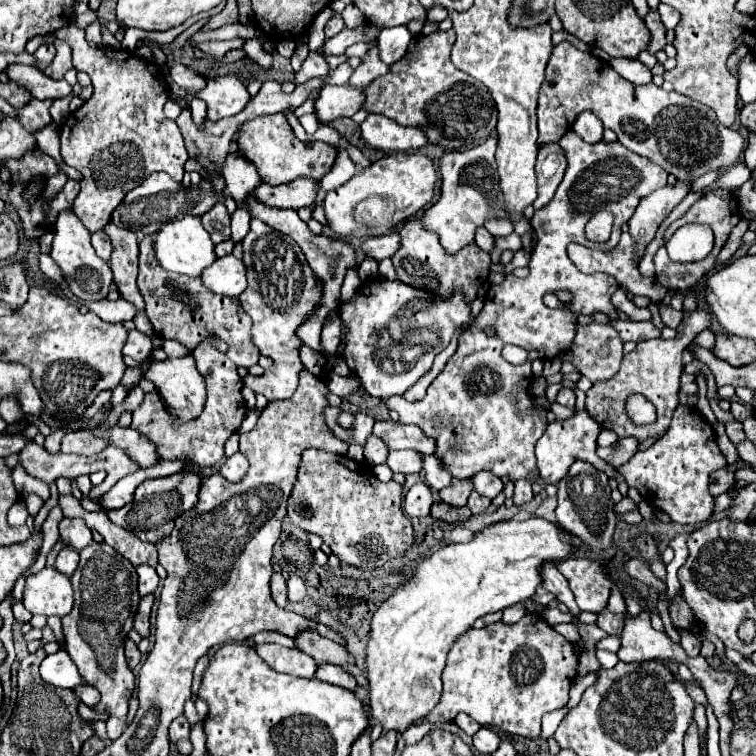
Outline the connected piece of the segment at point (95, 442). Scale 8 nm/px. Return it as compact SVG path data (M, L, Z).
M70 431L62 437L62 453L76 453L76 455L96 455L104 449L104 441L92 437L88 431Z

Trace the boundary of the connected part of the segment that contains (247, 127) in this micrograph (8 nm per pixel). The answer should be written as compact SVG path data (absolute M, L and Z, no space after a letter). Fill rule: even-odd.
M282 113L258 117L254 121L244 123L238 131L238 151L256 165L260 179L268 185L284 185L298 177L320 181L332 169L338 155L338 151L328 143L316 141L314 145L308 145L300 141Z

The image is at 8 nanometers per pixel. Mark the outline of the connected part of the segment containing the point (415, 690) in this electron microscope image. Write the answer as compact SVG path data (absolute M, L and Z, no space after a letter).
M530 517L526 521L508 519L488 525L478 531L472 541L446 545L430 557L422 559L416 565L414 575L406 583L398 585L394 593L376 609L366 649L366 671L370 681L372 715L382 723L384 731L396 729L402 733L436 707L442 693L440 675L446 665L446 655L452 647L452 641L456 641L460 633L470 629L472 623L482 615L530 599L536 593L536 587L542 583L540 567L548 561L558 563L574 551L572 541L560 537L560 531L562 529L556 523L540 517Z

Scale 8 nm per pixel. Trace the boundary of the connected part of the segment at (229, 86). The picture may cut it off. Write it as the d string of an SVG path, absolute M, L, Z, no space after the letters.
M226 75L208 79L206 87L196 93L196 99L204 99L208 107L208 121L218 121L228 115L236 115L246 107L250 95L246 91L246 85L242 83L242 77L244 75Z

